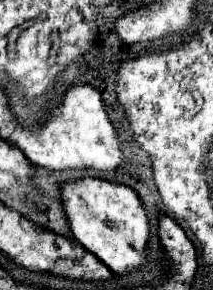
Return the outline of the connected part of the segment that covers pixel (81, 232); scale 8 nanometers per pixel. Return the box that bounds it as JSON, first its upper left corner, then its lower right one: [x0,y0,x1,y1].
[59,177,149,273]

